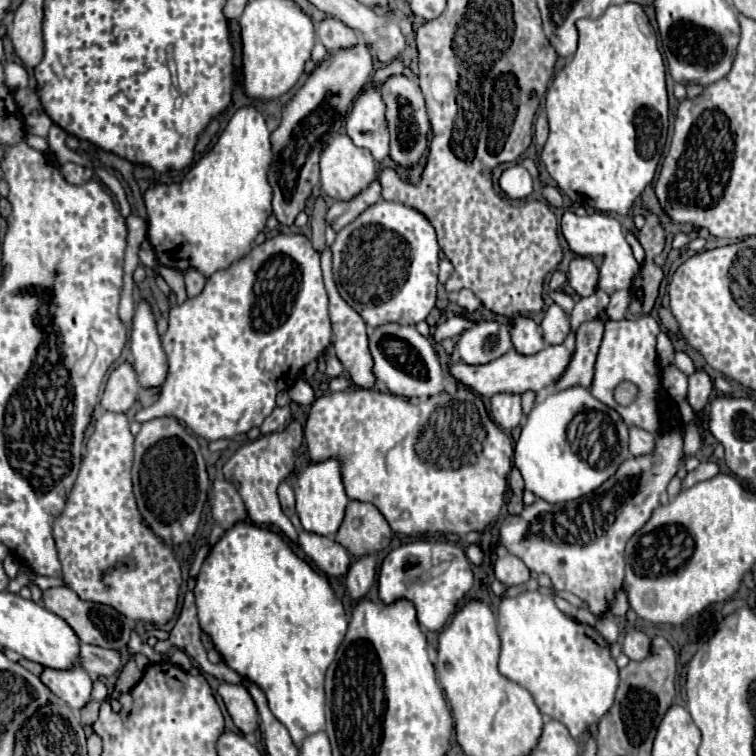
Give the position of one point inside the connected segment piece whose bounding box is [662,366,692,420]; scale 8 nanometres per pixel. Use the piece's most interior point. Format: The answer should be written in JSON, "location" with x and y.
{"location":[675,383]}

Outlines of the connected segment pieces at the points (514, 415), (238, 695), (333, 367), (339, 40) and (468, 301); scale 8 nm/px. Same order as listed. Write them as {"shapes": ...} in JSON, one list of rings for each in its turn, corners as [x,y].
{"shapes":[[[[496,394],[490,402],[490,412],[494,422],[506,432],[514,430],[522,422],[522,406],[520,396],[516,394]]],[[[222,682],[218,686],[218,694],[228,710],[228,714],[232,716],[234,724],[240,728],[242,734],[252,734],[258,728],[258,712],[254,706],[252,696],[248,694],[248,690],[240,684],[226,684]]],[[[330,354],[330,356],[326,358],[326,376],[336,378],[336,376],[340,376],[340,374],[342,374],[342,364],[340,364],[340,360],[338,360],[334,354]]],[[[324,18],[316,28],[316,36],[328,52],[358,44],[358,34],[350,26],[344,26],[344,22],[340,22],[338,18]]],[[[460,290],[458,296],[456,296],[456,302],[460,308],[464,308],[466,312],[474,312],[478,306],[480,306],[480,300],[470,292],[470,290]]]]}

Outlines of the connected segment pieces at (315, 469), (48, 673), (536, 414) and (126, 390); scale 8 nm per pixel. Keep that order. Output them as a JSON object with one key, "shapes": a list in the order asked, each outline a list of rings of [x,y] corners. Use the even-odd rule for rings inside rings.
{"shapes":[[[[328,458],[324,462],[312,462],[302,472],[296,474],[296,512],[304,530],[316,532],[322,536],[334,536],[342,524],[348,496],[342,482],[342,462],[338,458]]],[[[74,666],[72,670],[46,668],[40,680],[58,700],[66,702],[74,710],[82,710],[92,700],[92,680],[80,666]]],[[[574,386],[568,390],[556,390],[556,394],[550,394],[544,402],[536,404],[526,424],[522,426],[522,434],[514,448],[514,464],[524,478],[526,490],[534,492],[538,498],[546,502],[568,502],[568,500],[576,500],[596,490],[602,482],[606,482],[618,470],[618,466],[628,456],[630,456],[628,426],[624,424],[624,420],[620,418],[616,410],[596,400],[592,392],[582,386]],[[590,410],[598,412],[604,420],[602,438],[596,440],[596,464],[590,464],[580,454],[572,452],[568,438],[566,438],[568,422],[578,412],[590,412]]],[[[122,364],[118,366],[104,388],[104,396],[100,400],[100,406],[108,412],[118,412],[118,414],[126,414],[132,404],[136,402],[138,396],[138,380],[136,380],[136,372],[132,368],[132,364]]]]}

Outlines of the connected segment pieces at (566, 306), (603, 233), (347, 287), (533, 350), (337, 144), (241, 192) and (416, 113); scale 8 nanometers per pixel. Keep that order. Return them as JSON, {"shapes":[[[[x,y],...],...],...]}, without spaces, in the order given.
{"shapes":[[[[560,291],[551,292],[550,296],[555,303],[557,303],[567,312],[568,315],[571,314],[575,305],[575,301],[571,296],[564,294],[563,292]]],[[[566,212],[562,216],[562,234],[570,246],[572,252],[576,252],[578,256],[604,256],[603,263],[599,273],[598,288],[604,290],[606,294],[612,294],[616,290],[624,290],[632,286],[634,276],[640,270],[640,264],[636,262],[632,256],[632,248],[628,246],[622,226],[616,218],[596,212],[596,214],[588,214],[588,216],[576,216],[574,212]]],[[[380,200],[336,234],[330,252],[340,296],[368,326],[402,320],[418,324],[428,318],[436,304],[440,246],[424,214],[400,202]]],[[[516,316],[512,320],[512,328],[510,328],[510,336],[512,336],[512,344],[514,350],[518,354],[538,354],[540,350],[544,350],[544,340],[540,336],[538,324],[528,318],[528,316]]],[[[338,134],[320,156],[320,178],[322,192],[326,196],[330,196],[332,200],[350,200],[376,178],[376,164],[368,150],[354,146],[346,134]]],[[[246,106],[246,108],[240,108],[228,122],[226,130],[220,134],[216,146],[198,162],[190,168],[190,172],[184,176],[184,180],[176,186],[176,184],[160,184],[160,186],[154,186],[150,188],[146,194],[144,194],[144,202],[146,202],[146,210],[148,210],[148,240],[152,242],[154,250],[156,250],[156,256],[160,260],[160,264],[164,266],[172,266],[172,268],[178,268],[178,270],[186,270],[190,266],[198,268],[204,276],[210,276],[222,268],[228,268],[230,262],[242,258],[244,254],[250,252],[252,248],[252,242],[254,238],[264,230],[266,226],[266,220],[268,216],[272,214],[272,186],[268,182],[268,170],[272,168],[272,142],[270,142],[270,130],[266,126],[266,118],[260,110],[256,110],[254,106]]],[[[394,74],[382,84],[382,98],[386,104],[386,122],[390,128],[390,158],[396,164],[410,166],[418,162],[422,152],[426,150],[426,134],[430,130],[424,96],[414,78],[408,78],[404,74]]]]}

